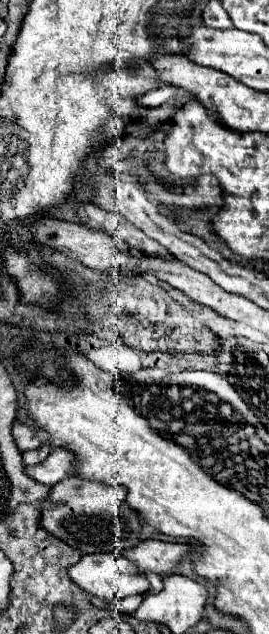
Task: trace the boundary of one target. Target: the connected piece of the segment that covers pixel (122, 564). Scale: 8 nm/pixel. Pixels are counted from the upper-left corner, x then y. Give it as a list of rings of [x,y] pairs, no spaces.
[[[118,552],[86,554],[80,558],[78,564],[68,568],[68,574],[76,582],[76,586],[80,586],[84,592],[88,592],[100,600],[110,600],[110,602],[122,602],[126,596],[144,594],[152,588],[150,582],[146,580],[146,576],[140,574],[138,566],[134,566],[134,562],[130,562],[124,554],[118,554]]]

